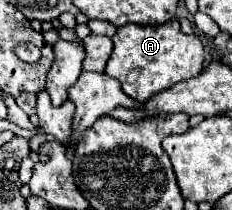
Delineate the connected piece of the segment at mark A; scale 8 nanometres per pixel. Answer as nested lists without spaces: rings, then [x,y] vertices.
[[[169,20],[161,26],[127,24],[117,28],[113,36],[113,52],[105,72],[121,82],[123,92],[139,104],[145,104],[155,94],[171,88],[175,82],[197,76],[203,70],[203,44],[191,34],[183,34],[179,20]]]

